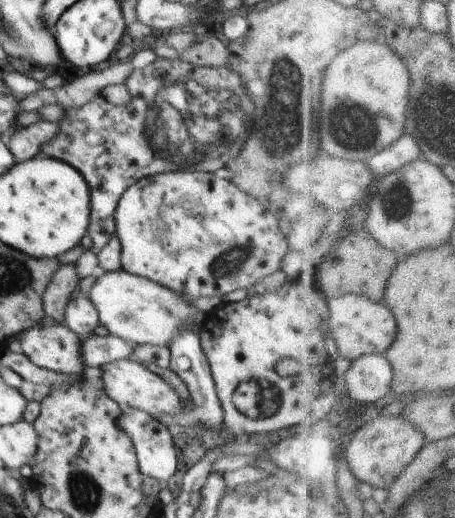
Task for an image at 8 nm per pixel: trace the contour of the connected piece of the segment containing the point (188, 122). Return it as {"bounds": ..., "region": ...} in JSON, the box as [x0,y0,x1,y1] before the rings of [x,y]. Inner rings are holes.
{"bounds":[39,57,255,251],"region":[[[158,57],[158,59],[153,61],[151,65],[147,65],[145,69],[134,69],[131,75],[127,77],[125,85],[129,91],[129,95],[131,95],[131,101],[129,101],[127,105],[112,105],[100,94],[98,97],[95,97],[93,101],[89,101],[87,105],[83,105],[81,108],[65,110],[65,116],[59,122],[60,133],[57,133],[51,141],[45,141],[45,143],[41,145],[41,151],[39,151],[39,154],[63,161],[64,163],[71,165],[74,169],[77,169],[88,184],[90,190],[90,223],[89,228],[87,229],[87,234],[93,240],[93,249],[95,251],[103,248],[110,241],[110,238],[116,234],[114,214],[118,202],[121,200],[123,193],[125,193],[125,191],[133,185],[134,182],[140,181],[143,177],[157,176],[158,174],[176,171],[184,167],[190,167],[194,170],[200,170],[205,173],[213,173],[216,170],[225,167],[225,164],[230,161],[229,157],[233,158],[239,154],[241,147],[243,147],[245,141],[249,139],[248,135],[251,130],[251,113],[253,113],[255,105],[248,93],[248,89],[242,84],[239,74],[235,73],[235,71],[233,71],[229,66],[221,68],[194,67],[189,63],[180,61],[179,58],[166,59]],[[157,69],[163,69],[167,73],[167,80],[157,79],[154,76],[154,71]],[[191,161],[201,161],[201,163],[197,163],[195,167],[191,167],[191,165],[189,165]]]}

